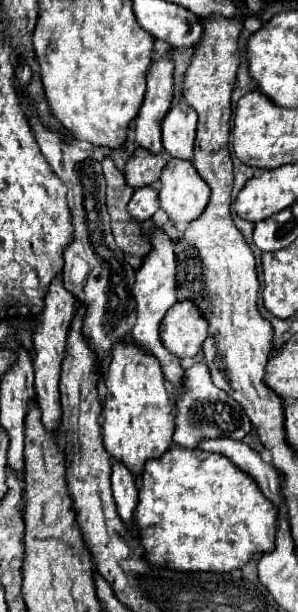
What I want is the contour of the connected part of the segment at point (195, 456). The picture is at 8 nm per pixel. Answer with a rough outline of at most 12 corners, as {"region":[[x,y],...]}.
{"region":[[222,454],[144,464],[144,558],[230,572],[274,548],[276,508]]}

